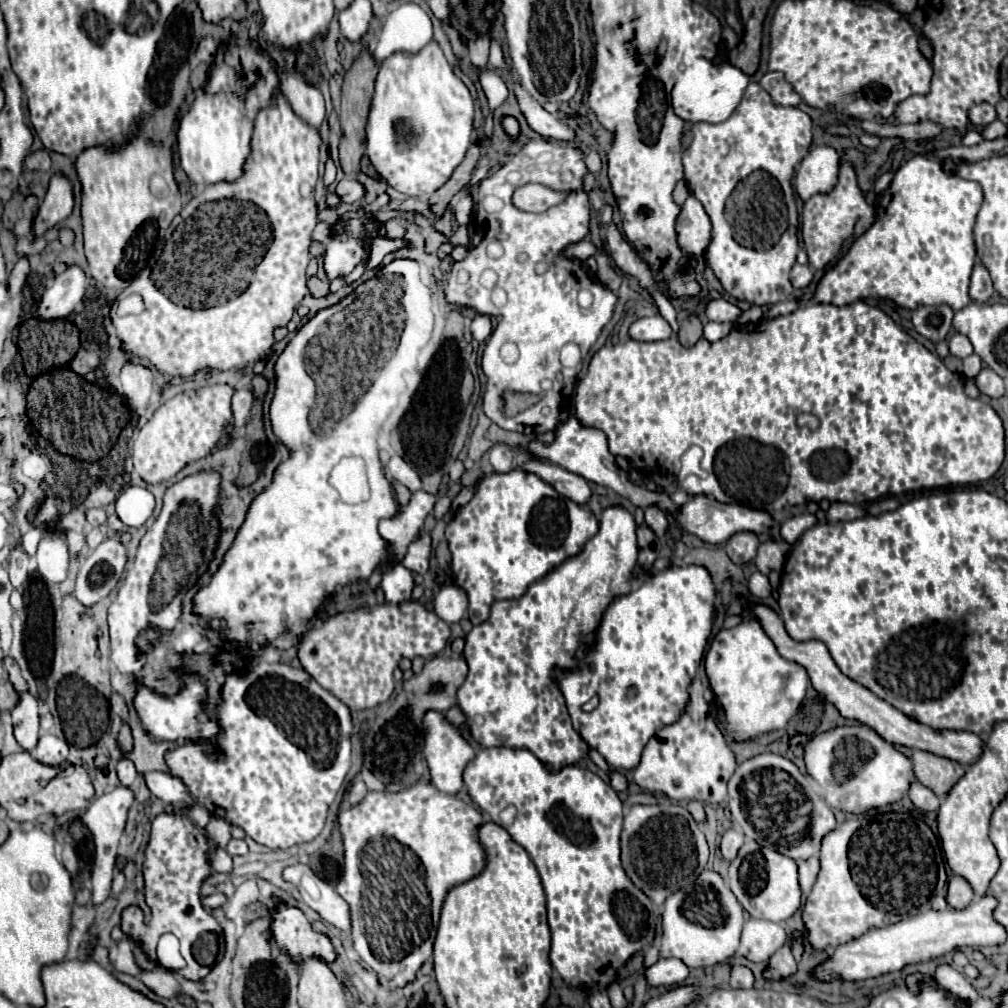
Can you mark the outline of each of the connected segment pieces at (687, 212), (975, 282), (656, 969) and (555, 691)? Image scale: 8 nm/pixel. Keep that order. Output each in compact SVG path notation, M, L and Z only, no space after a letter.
M689 196L681 206L675 230L677 230L677 242L687 254L701 256L705 252L711 240L711 222L703 204L695 196Z
M975 264L973 268L973 274L971 274L971 286L969 286L969 298L973 302L979 302L979 304L985 304L991 296L993 296L993 282L989 278L989 272L985 270L983 264Z
M661 958L653 966L645 968L643 976L647 978L647 984L653 988L671 986L683 982L689 976L689 968L677 958Z
M607 508L603 510L603 516L601 516L601 524L599 524L599 532L583 546L581 554L577 554L575 558L567 558L567 562L563 562L563 566L557 566L555 570L551 570L551 574L547 574L547 578L541 578L539 582L533 582L527 590L527 594L523 594L521 598L517 600L499 600L491 606L491 614L489 618L479 624L479 626L473 626L473 630L467 634L465 638L465 650L463 650L463 656L465 656L465 662L469 666L469 674L465 678L465 682L461 684L461 688L457 690L457 704L461 706L461 710L467 714L469 718L469 728L471 728L471 736L481 744L481 746L507 746L507 748L525 748L525 750L531 750L541 762L547 762L547 766L551 766L551 770L561 770L563 766L571 766L571 764L577 764L579 760L583 760L587 756L587 750L589 746L583 742L583 738L573 730L571 726L571 718L567 714L567 706L565 706L565 698L559 690L559 684L555 682L555 676L553 676L553 670L559 668L561 672L569 672L569 670L575 670L579 668L579 660L577 660L577 648L587 642L587 638L591 638L591 634L595 634L595 626L599 626L599 618L603 618L603 610L607 610L607 606L617 598L617 596L623 596L623 594L629 594L631 592L631 578L633 578L633 568L637 564L637 536L635 536L635 520L633 516L623 510L623 508Z

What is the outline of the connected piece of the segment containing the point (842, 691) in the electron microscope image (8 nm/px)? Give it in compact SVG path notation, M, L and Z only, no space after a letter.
M737 596L737 600L743 606L745 616L759 618L759 624L763 626L763 630L767 632L767 636L773 640L773 644L777 646L779 654L783 658L791 660L791 662L797 662L799 666L803 666L807 670L813 688L817 692L821 692L831 704L835 704L837 710L841 712L841 716L845 716L849 720L863 722L863 724L869 724L879 736L883 736L891 744L919 748L919 750L925 750L925 752L931 752L931 754L937 754L937 756L955 760L955 762L959 762L963 766L971 766L971 762L975 762L975 758L979 758L979 750L983 750L981 736L977 736L973 732L951 732L951 730L939 730L939 732L935 732L933 728L929 728L929 726L925 726L921 722L915 722L915 720L907 718L903 712L895 710L889 702L881 700L879 696L875 696L871 690L867 690L859 682L847 678L837 668L837 664L833 662L833 658L831 658L831 654L829 654L829 650L827 650L827 646L823 642L819 642L819 640L797 642L797 640L793 640L787 634L785 624L783 624L783 620L779 618L779 614L775 610L771 610L765 604L751 604L745 596Z

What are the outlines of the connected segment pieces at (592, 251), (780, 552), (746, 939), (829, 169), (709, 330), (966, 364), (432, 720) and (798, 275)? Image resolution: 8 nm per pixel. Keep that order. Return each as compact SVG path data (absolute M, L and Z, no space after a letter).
M579 240L575 244L569 244L565 250L563 250L563 256L567 258L577 258L577 260L585 260L589 256L595 256L597 254L597 248L589 242L589 240Z
M769 540L769 542L763 542L763 544L759 546L757 556L755 556L757 570L759 570L761 574L769 574L771 570L781 572L789 548L791 548L791 546L789 546L785 540Z
M749 918L741 932L741 944L737 954L745 956L751 962L767 962L779 946L787 942L787 934L781 924L769 920Z
M815 146L795 172L795 190L801 200L829 192L837 182L839 152L831 146Z
M707 322L703 328L705 328L705 338L709 342L715 342L715 340L727 336L731 332L733 324L731 322L721 322L721 324L719 322Z
M971 354L969 358L963 360L963 374L965 376L973 378L973 376L979 374L979 370L981 370L981 358L977 354Z
M427 710L427 714L423 716L423 726L425 726L425 760L429 766L429 774L431 774L431 784L445 794L457 794L463 788L463 770L467 766L469 760L475 758L475 750L471 748L469 740L465 740L465 736L461 734L459 726L451 724L445 714L439 714L435 710Z
M795 264L793 270L791 270L791 282L793 282L793 288L797 290L805 290L809 288L813 280L813 272L809 266L801 266L801 264Z

